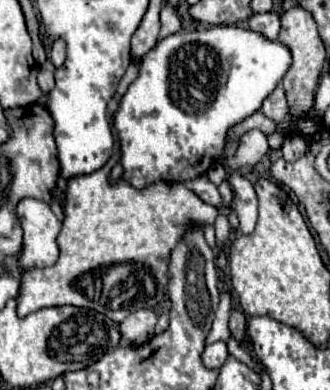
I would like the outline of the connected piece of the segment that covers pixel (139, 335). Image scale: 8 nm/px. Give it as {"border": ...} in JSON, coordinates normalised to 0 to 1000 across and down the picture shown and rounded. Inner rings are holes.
{"border":[[[415,792],[373,828],[361,828],[361,849],[373,869],[409,885],[439,885],[452,879],[452,869],[464,869],[476,823],[482,823],[482,808],[464,792]]]}

